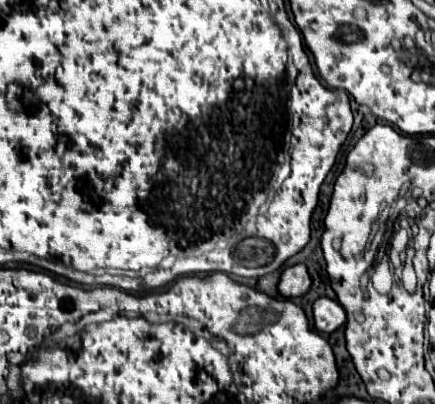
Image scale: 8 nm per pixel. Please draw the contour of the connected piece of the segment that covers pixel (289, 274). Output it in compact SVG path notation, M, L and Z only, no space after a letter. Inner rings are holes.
M296 264L296 266L290 266L282 272L280 276L280 282L278 282L278 292L280 296L284 298L296 298L296 296L302 296L308 292L312 280L308 276L308 270L304 264Z

